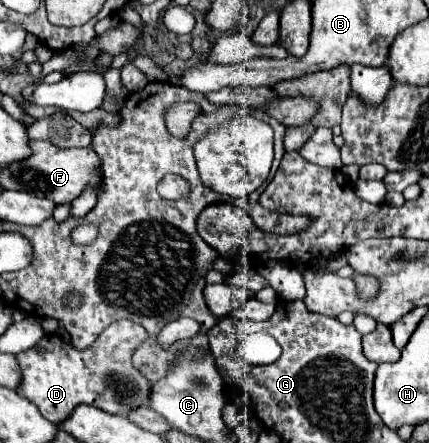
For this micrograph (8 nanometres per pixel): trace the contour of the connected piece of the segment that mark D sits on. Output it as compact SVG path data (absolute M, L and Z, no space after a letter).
M117 320L107 326L87 350L75 350L71 344L63 342L61 336L45 334L35 348L17 354L21 366L19 394L29 398L53 424L65 420L77 404L91 404L109 414L125 416L145 404L151 392L151 382L143 374L137 374L131 364L133 352L147 338L147 330L131 320Z

